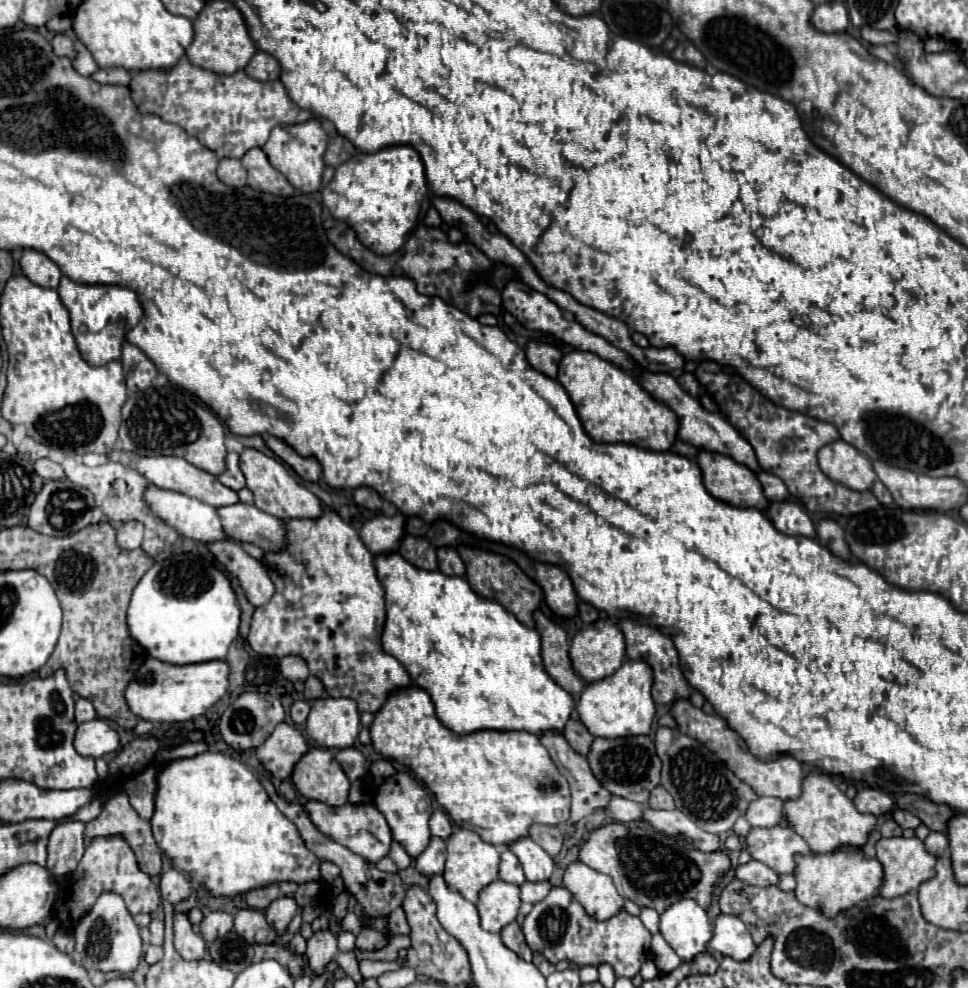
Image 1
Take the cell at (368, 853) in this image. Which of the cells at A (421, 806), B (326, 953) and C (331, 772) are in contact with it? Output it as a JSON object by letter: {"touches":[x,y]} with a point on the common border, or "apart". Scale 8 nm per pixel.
{"A":{"touches":[382,816]},"B":"apart","C":{"touches":[325,802]}}

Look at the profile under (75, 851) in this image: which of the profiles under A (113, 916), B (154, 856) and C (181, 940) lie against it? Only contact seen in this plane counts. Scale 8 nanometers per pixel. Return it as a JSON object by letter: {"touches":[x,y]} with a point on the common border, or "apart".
{"A":"apart","B":{"touches":[84,833]},"C":"apart"}

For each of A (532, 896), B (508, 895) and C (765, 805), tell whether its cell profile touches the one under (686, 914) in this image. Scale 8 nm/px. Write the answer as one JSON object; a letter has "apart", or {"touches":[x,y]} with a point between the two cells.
{"A":"apart","B":"apart","C":"apart"}

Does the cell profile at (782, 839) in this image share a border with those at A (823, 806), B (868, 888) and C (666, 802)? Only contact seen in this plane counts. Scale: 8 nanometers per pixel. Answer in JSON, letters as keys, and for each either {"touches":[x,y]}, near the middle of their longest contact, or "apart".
{"A":{"touches":[802,838]},"B":{"touches":[796,861]},"C":"apart"}

